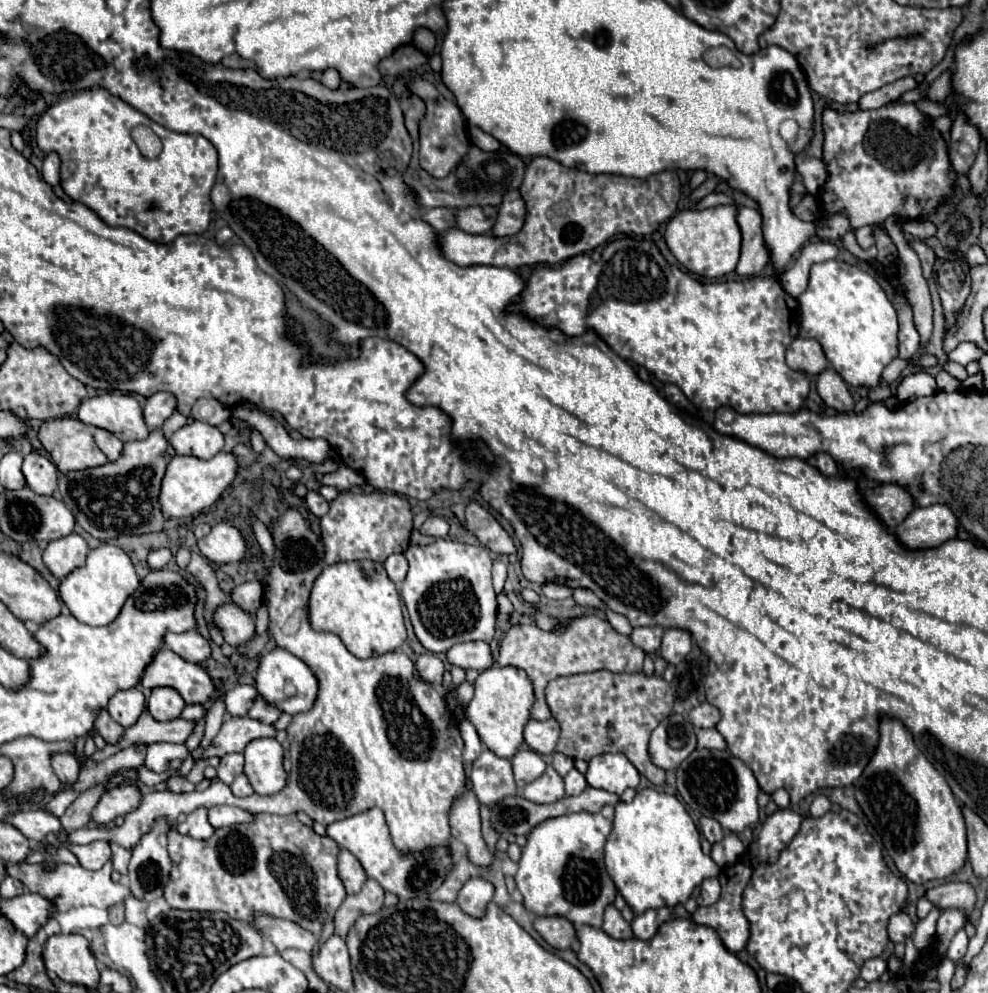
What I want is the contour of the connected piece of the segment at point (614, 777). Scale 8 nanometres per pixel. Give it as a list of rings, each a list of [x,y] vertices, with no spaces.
[[[605,753],[605,755],[597,755],[589,761],[585,779],[595,789],[603,789],[603,791],[621,795],[627,787],[635,789],[639,785],[641,777],[625,755]]]

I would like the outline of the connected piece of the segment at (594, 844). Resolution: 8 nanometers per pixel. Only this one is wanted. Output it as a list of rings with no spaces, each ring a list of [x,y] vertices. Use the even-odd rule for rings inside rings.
[[[605,805],[599,813],[571,813],[543,821],[527,835],[519,871],[515,875],[523,905],[535,915],[561,915],[575,927],[601,927],[603,911],[615,899],[615,885],[605,871],[603,849],[613,829],[613,807]]]

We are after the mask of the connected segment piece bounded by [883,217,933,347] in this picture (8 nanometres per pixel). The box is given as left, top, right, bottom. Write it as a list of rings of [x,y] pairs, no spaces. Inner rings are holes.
[[[889,217],[889,221],[883,223],[889,237],[893,239],[893,243],[897,245],[899,251],[899,259],[905,267],[905,273],[901,277],[901,285],[905,287],[905,295],[913,307],[913,315],[915,315],[915,327],[919,331],[921,337],[921,347],[927,347],[929,339],[931,339],[931,331],[933,331],[933,309],[931,309],[931,295],[929,295],[929,287],[927,281],[921,275],[921,263],[917,253],[905,243],[899,219]]]

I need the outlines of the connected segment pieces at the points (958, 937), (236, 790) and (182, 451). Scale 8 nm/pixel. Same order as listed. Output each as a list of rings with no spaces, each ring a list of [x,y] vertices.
[[[959,929],[957,933],[955,933],[955,937],[951,939],[951,945],[949,945],[949,949],[947,949],[947,957],[951,959],[951,961],[957,961],[957,959],[961,959],[963,955],[965,955],[965,951],[967,951],[967,933],[965,933],[965,929]]]
[[[239,775],[233,783],[231,783],[231,791],[235,797],[249,797],[253,795],[253,787],[249,783],[249,779],[245,775]]]
[[[191,421],[173,433],[171,445],[177,455],[211,459],[223,449],[223,433],[209,423]]]

